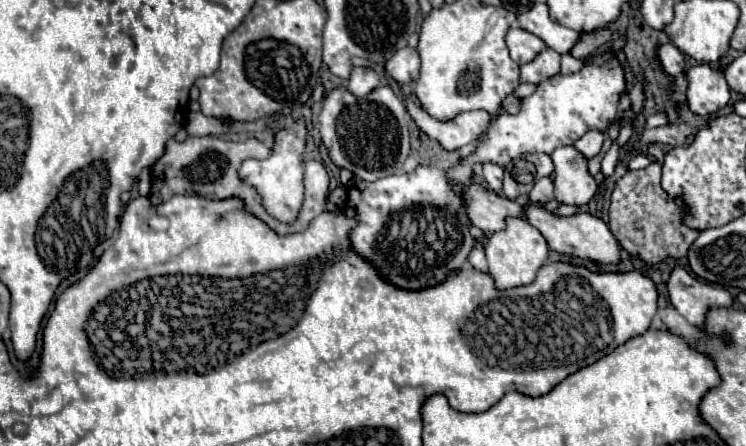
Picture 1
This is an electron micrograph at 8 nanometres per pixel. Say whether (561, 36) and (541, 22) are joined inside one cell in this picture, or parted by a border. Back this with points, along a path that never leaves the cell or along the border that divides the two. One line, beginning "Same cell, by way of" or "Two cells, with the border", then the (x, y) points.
Same cell, by way of (548, 33)

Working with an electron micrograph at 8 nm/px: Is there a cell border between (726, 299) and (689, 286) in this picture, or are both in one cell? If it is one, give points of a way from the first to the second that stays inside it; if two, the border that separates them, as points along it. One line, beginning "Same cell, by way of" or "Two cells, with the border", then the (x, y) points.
Same cell, by way of (707, 293)

